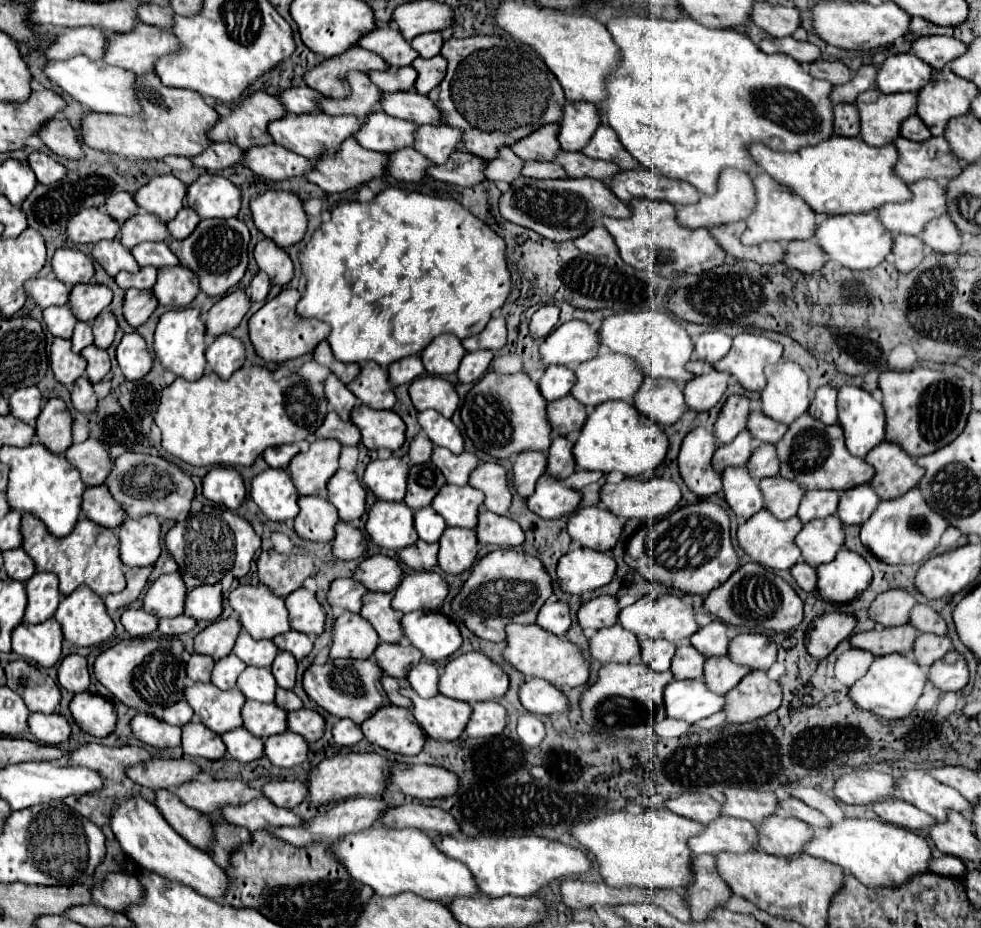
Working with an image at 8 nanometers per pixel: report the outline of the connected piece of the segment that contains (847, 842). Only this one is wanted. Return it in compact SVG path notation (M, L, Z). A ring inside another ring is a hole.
M845 819L831 825L829 829L817 831L815 839L807 843L805 853L843 867L867 887L905 885L915 875L927 873L929 861L933 859L931 847L921 835L903 827L895 827L891 823L869 819Z

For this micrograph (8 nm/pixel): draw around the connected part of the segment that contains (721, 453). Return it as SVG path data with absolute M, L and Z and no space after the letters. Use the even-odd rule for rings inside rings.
M741 431L733 443L727 443L727 445L721 445L717 451L715 451L715 457L711 459L711 465L717 473L721 473L723 469L727 467L739 467L739 465L745 465L753 453L753 447L755 447L755 441L751 437L749 431Z

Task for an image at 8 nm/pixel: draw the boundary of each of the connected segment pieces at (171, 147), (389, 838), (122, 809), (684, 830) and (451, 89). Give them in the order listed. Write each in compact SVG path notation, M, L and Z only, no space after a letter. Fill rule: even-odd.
M149 73L139 81L139 103L143 113L133 117L89 113L81 123L83 141L93 149L135 159L163 159L167 155L195 157L211 145L207 133L219 119L219 113L199 93L165 87L155 73Z
M373 825L371 829L339 839L331 849L353 879L373 887L381 897L393 897L407 891L431 901L481 895L467 865L441 853L431 837L419 829L387 829L383 825Z
M141 795L119 801L115 811L111 813L111 829L117 841L121 843L123 851L131 855L141 867L159 873L171 881L177 881L181 885L187 885L203 897L223 903L223 897L231 885L227 871L221 869L207 851L195 849L179 833L175 833L173 827L159 813L159 809L145 801Z
M645 809L641 815L631 815L629 811L603 813L587 823L573 825L571 833L595 857L607 885L681 891L691 885L693 853L687 841L703 829L705 825L679 817L669 809Z
M475 35L469 39L445 41L441 55L449 61L449 67L445 81L439 87L437 107L441 109L447 125L463 129L463 145L469 153L491 161L497 157L501 147L517 143L519 139L531 135L537 127L563 119L563 89L557 77L529 45L507 41L499 35Z

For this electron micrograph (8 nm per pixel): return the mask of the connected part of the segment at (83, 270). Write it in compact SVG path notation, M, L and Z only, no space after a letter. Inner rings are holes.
M57 249L51 265L53 265L55 279L67 285L89 283L95 273L93 261L77 249Z

